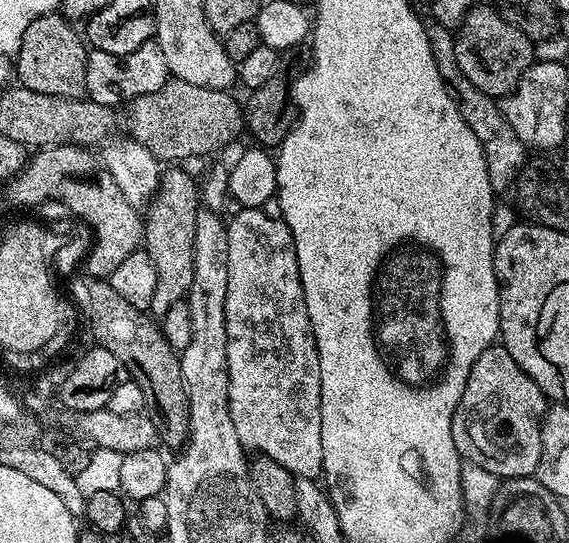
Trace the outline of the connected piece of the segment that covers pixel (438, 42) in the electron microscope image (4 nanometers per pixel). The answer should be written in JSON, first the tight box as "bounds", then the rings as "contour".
{"bounds":[428,25,526,193],"contour":[[[432,25],[428,27],[428,40],[434,53],[434,61],[438,65],[438,73],[442,73],[444,82],[454,92],[460,104],[462,121],[466,121],[470,129],[474,129],[474,137],[478,137],[478,145],[482,145],[493,192],[500,193],[507,187],[509,190],[514,177],[520,174],[526,163],[524,142],[520,140],[518,133],[514,133],[514,129],[510,129],[510,121],[506,121],[506,117],[501,113],[499,102],[493,96],[482,93],[482,89],[474,89],[474,85],[466,81],[462,69],[458,69],[458,61],[454,57],[456,41],[453,32],[449,28]]]}

